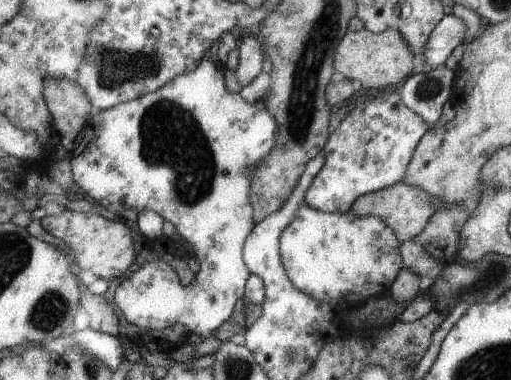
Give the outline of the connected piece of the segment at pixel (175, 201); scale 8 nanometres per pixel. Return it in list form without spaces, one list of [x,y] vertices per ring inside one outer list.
[[[208,54],[199,61],[194,71],[172,77],[166,84],[161,85],[156,91],[148,92],[133,100],[116,104],[107,110],[93,111],[92,117],[85,124],[85,129],[79,144],[70,152],[71,174],[73,175],[76,189],[84,193],[84,197],[92,201],[103,213],[112,215],[114,218],[121,218],[122,211],[133,209],[137,213],[150,210],[157,213],[163,220],[169,221],[176,228],[177,233],[185,239],[192,247],[195,257],[199,262],[199,269],[194,274],[193,280],[183,286],[177,273],[170,267],[164,258],[156,261],[146,262],[127,278],[123,278],[115,289],[113,302],[127,319],[128,323],[140,329],[161,330],[174,324],[182,324],[187,327],[189,333],[195,333],[201,337],[201,341],[213,335],[214,331],[228,320],[233,312],[236,300],[246,291],[246,283],[251,273],[247,264],[243,261],[243,245],[252,231],[252,202],[250,201],[251,171],[256,169],[258,164],[275,145],[275,137],[278,136],[278,123],[275,117],[266,109],[258,109],[256,105],[244,101],[239,93],[232,93],[224,86],[224,70],[215,59],[214,54]]]

